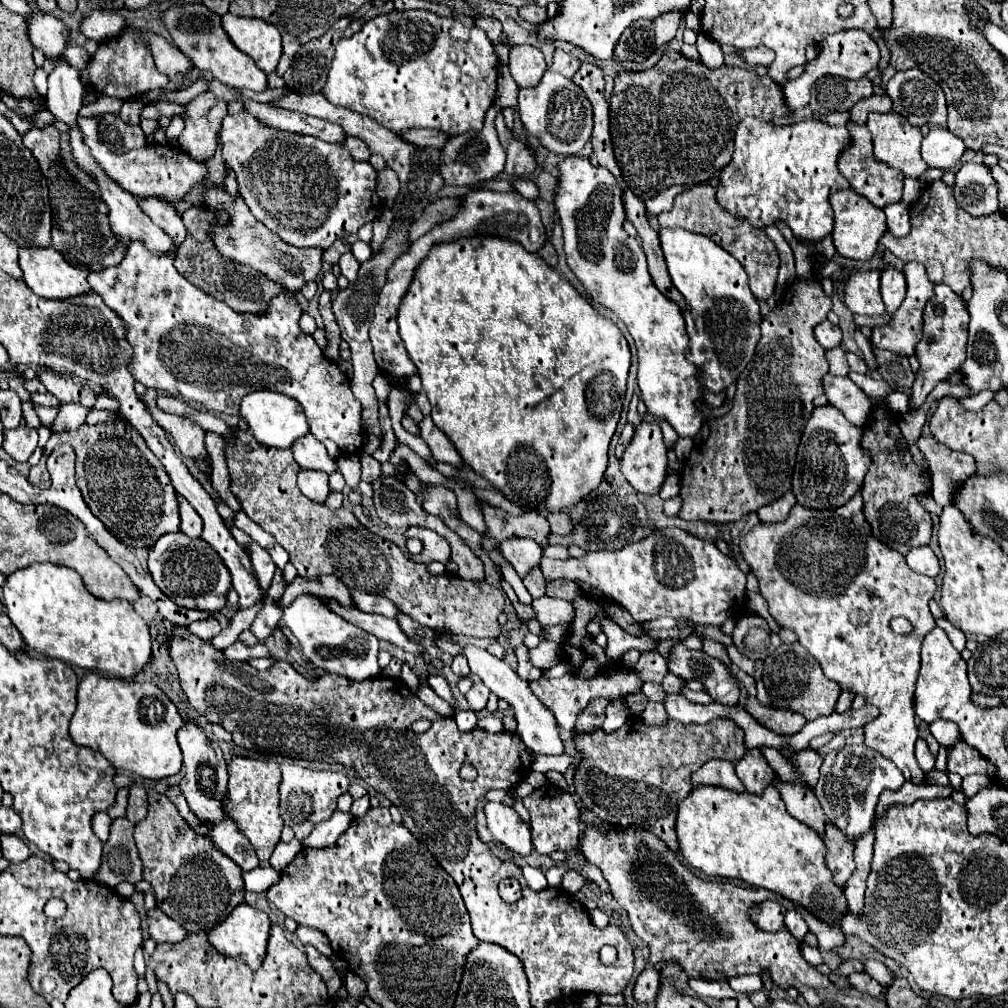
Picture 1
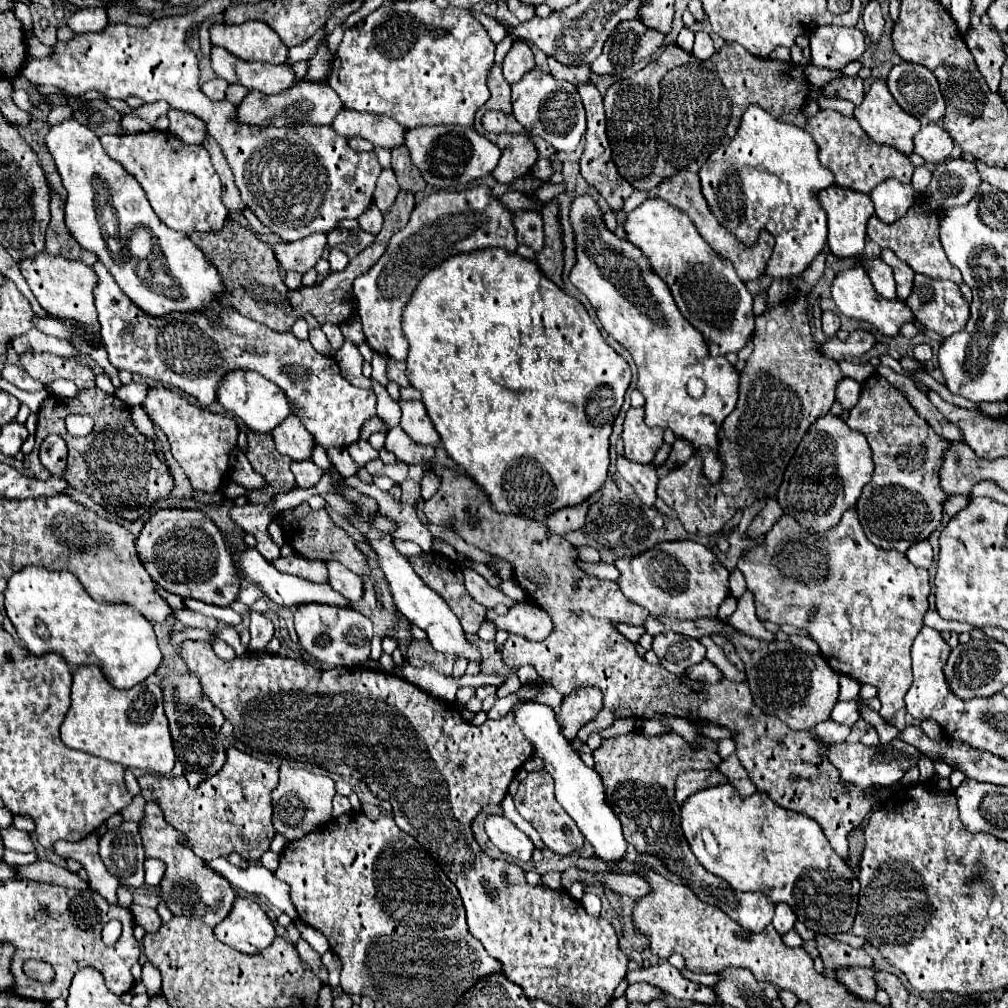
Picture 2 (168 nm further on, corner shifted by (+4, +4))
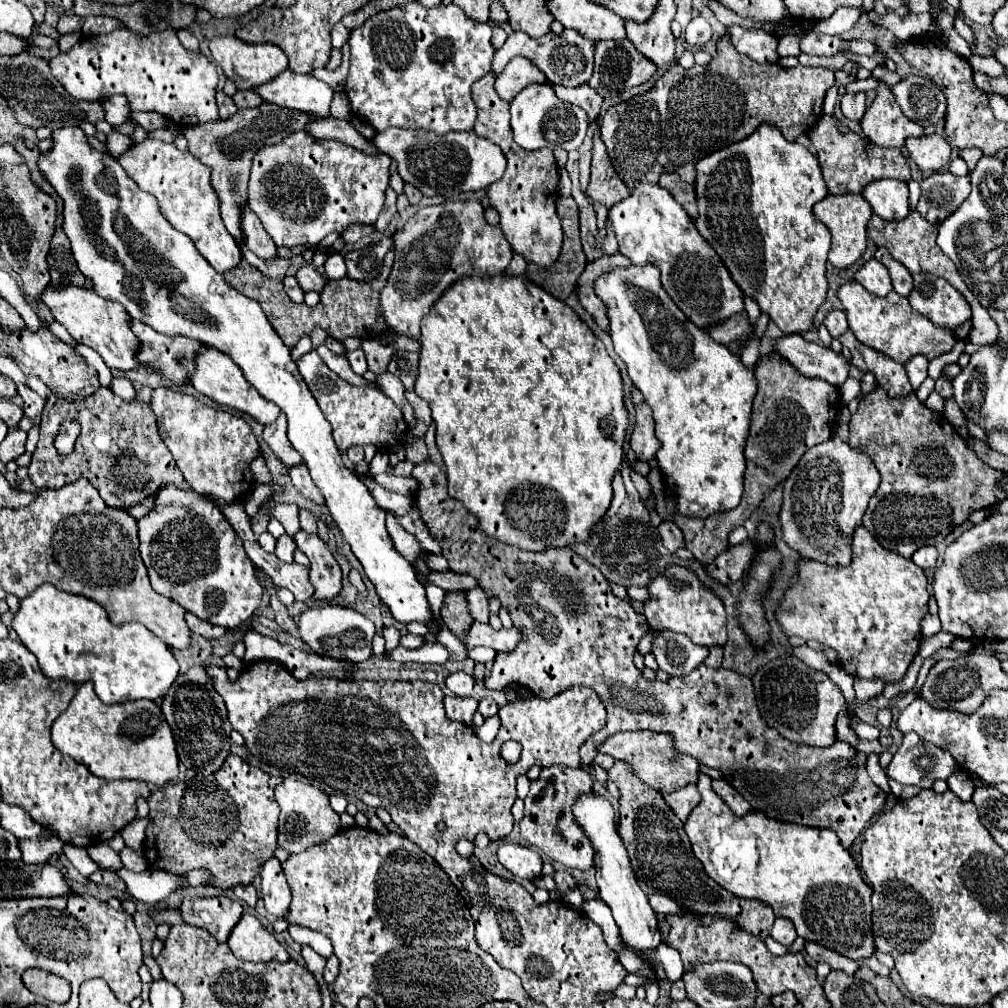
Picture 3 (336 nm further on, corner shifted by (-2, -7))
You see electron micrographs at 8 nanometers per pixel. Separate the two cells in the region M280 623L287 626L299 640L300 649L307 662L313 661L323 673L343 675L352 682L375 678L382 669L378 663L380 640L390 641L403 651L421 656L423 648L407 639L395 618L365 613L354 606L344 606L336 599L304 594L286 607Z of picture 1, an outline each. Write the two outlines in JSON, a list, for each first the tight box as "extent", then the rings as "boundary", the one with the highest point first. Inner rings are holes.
[{"extent":[280,594,382,682],"boundary":[[[304,594],[286,607],[280,623],[287,626],[299,640],[300,649],[307,662],[313,661],[323,673],[343,675],[352,682],[375,678],[382,669],[378,663],[380,640],[337,615],[318,597]]]},{"extent":[320,597,423,656],"boundary":[[[320,597],[320,601],[324,601],[328,608],[331,608],[337,615],[343,616],[348,623],[367,631],[368,634],[375,635],[375,637],[382,641],[390,641],[401,647],[403,651],[414,653],[415,656],[421,656],[423,648],[417,643],[413,643],[411,639],[407,639],[405,633],[401,631],[395,618],[390,619],[379,614],[365,613],[354,606],[344,606],[336,602],[336,599]]]}]

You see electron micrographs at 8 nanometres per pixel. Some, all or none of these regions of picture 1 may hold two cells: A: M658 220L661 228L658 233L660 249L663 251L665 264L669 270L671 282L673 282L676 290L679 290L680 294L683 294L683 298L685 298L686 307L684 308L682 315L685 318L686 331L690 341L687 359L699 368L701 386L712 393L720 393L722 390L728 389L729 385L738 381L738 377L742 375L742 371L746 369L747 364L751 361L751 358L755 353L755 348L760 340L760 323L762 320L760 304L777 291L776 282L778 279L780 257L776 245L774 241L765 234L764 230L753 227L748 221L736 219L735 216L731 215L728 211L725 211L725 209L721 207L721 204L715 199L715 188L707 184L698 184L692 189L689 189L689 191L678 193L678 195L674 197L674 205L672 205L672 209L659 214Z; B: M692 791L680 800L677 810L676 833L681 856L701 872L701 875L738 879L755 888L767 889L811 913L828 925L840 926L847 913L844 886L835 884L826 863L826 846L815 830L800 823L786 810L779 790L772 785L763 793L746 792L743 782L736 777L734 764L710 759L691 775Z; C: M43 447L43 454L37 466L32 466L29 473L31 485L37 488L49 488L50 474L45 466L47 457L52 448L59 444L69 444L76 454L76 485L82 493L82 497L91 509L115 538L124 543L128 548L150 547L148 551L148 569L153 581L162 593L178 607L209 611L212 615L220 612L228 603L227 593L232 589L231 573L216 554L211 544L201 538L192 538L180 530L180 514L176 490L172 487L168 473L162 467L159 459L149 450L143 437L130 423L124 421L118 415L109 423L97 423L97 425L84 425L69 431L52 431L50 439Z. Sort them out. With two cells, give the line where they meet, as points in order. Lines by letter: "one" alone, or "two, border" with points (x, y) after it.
A: two, border (660, 227), (679, 227), (705, 234), (722, 246), (744, 268), (751, 293), (760, 303)
B: two, border (692, 788), (704, 784), (722, 786), (737, 792), (745, 792)
C: two, border (179, 530), (163, 533), (150, 547)

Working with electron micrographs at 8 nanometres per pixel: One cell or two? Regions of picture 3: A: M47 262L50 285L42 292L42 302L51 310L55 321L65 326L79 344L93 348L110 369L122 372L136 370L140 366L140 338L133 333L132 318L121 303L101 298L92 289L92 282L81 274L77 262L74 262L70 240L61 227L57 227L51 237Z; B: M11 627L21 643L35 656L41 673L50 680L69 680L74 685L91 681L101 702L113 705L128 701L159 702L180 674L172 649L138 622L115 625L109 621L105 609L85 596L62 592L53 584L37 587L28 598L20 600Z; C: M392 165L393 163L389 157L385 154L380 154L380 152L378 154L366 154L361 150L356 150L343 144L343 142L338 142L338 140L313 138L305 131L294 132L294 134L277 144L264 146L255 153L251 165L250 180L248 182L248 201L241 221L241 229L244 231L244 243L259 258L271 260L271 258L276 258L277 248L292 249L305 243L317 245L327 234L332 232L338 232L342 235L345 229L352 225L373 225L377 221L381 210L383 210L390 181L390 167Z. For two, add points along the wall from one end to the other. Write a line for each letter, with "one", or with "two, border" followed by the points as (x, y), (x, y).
A: two, border (50, 284), (56, 288), (76, 285), (91, 289)
B: one
C: two, border (246, 207), (255, 214), (264, 230), (278, 247)

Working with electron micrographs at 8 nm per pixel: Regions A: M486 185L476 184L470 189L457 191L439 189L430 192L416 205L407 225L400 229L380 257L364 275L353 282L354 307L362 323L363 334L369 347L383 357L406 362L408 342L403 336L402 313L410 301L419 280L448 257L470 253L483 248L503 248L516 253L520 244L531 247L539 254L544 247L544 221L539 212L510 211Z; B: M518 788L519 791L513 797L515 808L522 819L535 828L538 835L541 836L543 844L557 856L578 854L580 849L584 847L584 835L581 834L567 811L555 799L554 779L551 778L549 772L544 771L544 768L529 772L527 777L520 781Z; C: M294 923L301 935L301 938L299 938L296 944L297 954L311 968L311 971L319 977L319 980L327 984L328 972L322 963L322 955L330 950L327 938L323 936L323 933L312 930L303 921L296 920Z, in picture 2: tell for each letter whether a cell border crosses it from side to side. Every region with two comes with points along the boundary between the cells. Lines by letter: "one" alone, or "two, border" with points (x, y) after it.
A: two, border (515, 212), (513, 223), (516, 239), (519, 244)
B: one
C: two, border (301, 938), (311, 947), (321, 956)

